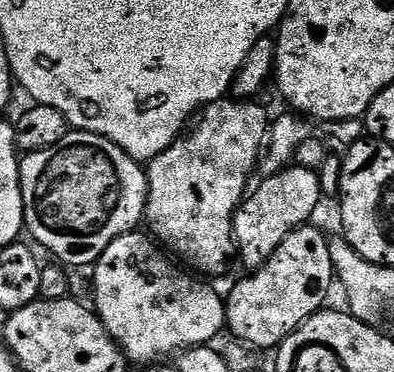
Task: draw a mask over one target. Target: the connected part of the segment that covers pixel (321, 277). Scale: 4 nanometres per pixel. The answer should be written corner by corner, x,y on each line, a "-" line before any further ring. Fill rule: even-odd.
311,224
298,227
283,242
276,252
263,266
247,273
247,278
242,278
230,290
230,295
225,295
226,325
229,333
240,340
248,340
248,344
256,344
263,348
277,348
304,320
323,309
324,296
328,295
328,288
336,279
332,252
330,251
330,238
317,230

